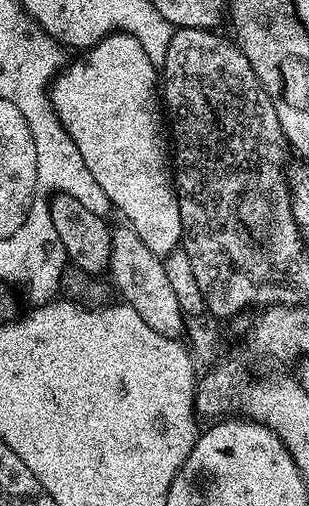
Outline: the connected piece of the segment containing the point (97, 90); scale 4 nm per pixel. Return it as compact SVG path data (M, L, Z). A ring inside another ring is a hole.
M114 33L101 39L82 55L85 56L78 63L70 67L68 64L53 81L53 110L75 141L87 169L91 169L91 177L99 181L99 189L103 189L114 208L118 207L125 214L124 222L139 233L143 245L147 245L151 253L168 257L173 250L178 250L182 229L174 168L171 166L171 143L167 138L167 123L159 98L158 68L151 57L143 53L143 45L124 33Z

